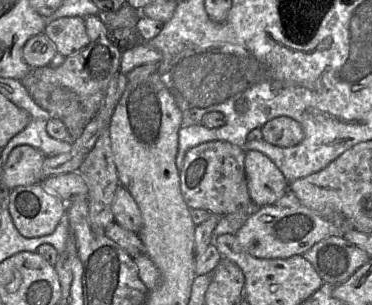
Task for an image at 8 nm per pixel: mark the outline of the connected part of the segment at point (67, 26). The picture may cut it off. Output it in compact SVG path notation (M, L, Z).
M62 17L49 22L44 32L64 57L74 55L89 44L83 17Z

